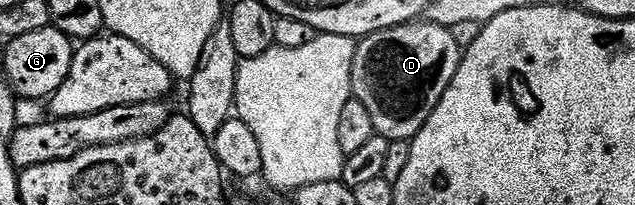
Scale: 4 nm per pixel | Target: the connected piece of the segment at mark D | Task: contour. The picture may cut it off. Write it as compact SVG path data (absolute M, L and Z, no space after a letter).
M424 21L400 23L396 27L387 27L367 35L359 40L360 48L356 55L351 56L352 94L355 102L362 104L366 113L370 113L376 134L386 135L392 141L408 141L420 132L422 125L426 125L426 121L434 113L438 101L442 101L450 81L454 81L454 73L458 73L460 68L462 46L452 36L451 29L440 23L420 22Z

